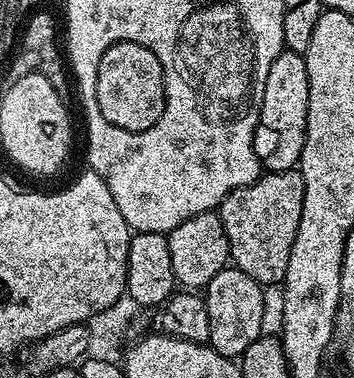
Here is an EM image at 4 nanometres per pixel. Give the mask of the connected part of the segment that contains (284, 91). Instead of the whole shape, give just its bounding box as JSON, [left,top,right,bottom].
[254,52,310,172]

